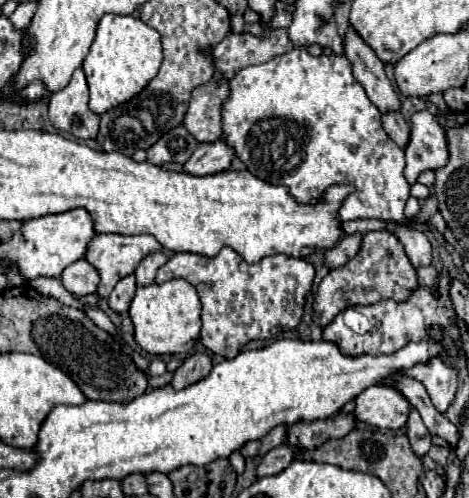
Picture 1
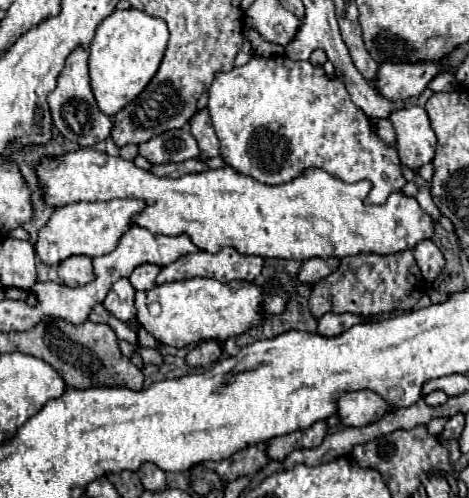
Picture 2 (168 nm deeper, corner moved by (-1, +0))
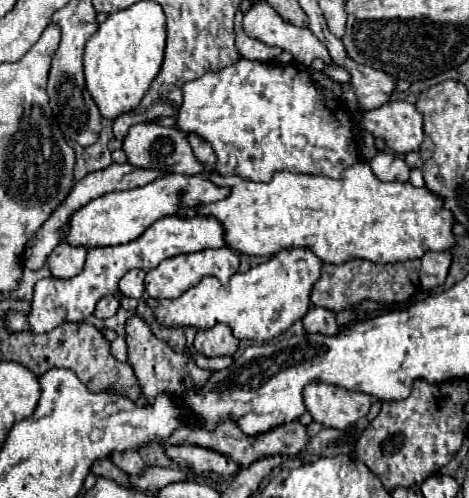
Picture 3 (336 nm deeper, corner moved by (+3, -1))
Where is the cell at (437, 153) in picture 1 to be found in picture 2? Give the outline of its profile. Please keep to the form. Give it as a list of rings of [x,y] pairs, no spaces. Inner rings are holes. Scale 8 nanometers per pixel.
[[[422,106],[394,110],[388,120],[396,130],[396,150],[400,162],[412,170],[432,162],[436,152],[436,134]]]

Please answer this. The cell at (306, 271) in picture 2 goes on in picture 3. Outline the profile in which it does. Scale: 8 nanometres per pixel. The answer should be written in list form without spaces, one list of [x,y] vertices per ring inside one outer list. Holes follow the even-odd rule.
[[[288,249],[288,251],[280,251],[268,263],[256,265],[248,273],[234,273],[226,285],[222,285],[214,277],[204,277],[194,287],[190,287],[186,293],[182,293],[176,299],[148,297],[146,305],[150,307],[156,321],[162,327],[168,327],[168,329],[194,327],[194,329],[202,331],[202,329],[210,329],[218,323],[224,323],[232,329],[236,339],[252,339],[252,341],[258,341],[258,343],[266,343],[266,341],[272,341],[274,337],[278,337],[294,321],[302,319],[308,313],[310,291],[312,291],[312,285],[320,279],[320,271],[322,271],[322,261],[310,249]]]

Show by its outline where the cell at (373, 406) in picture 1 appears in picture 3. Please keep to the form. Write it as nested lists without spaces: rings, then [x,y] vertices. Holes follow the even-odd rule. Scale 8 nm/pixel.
[[[310,383],[304,391],[306,409],[314,421],[332,429],[348,429],[364,419],[370,411],[370,395],[356,391],[342,391],[342,387],[330,387],[324,383]]]

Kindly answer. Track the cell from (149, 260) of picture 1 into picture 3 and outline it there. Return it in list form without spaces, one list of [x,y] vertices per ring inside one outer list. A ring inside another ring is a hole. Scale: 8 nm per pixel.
[[[142,269],[128,271],[120,279],[120,291],[122,291],[122,295],[132,297],[132,299],[140,299],[142,293],[144,293],[144,277],[146,277],[146,273]]]

